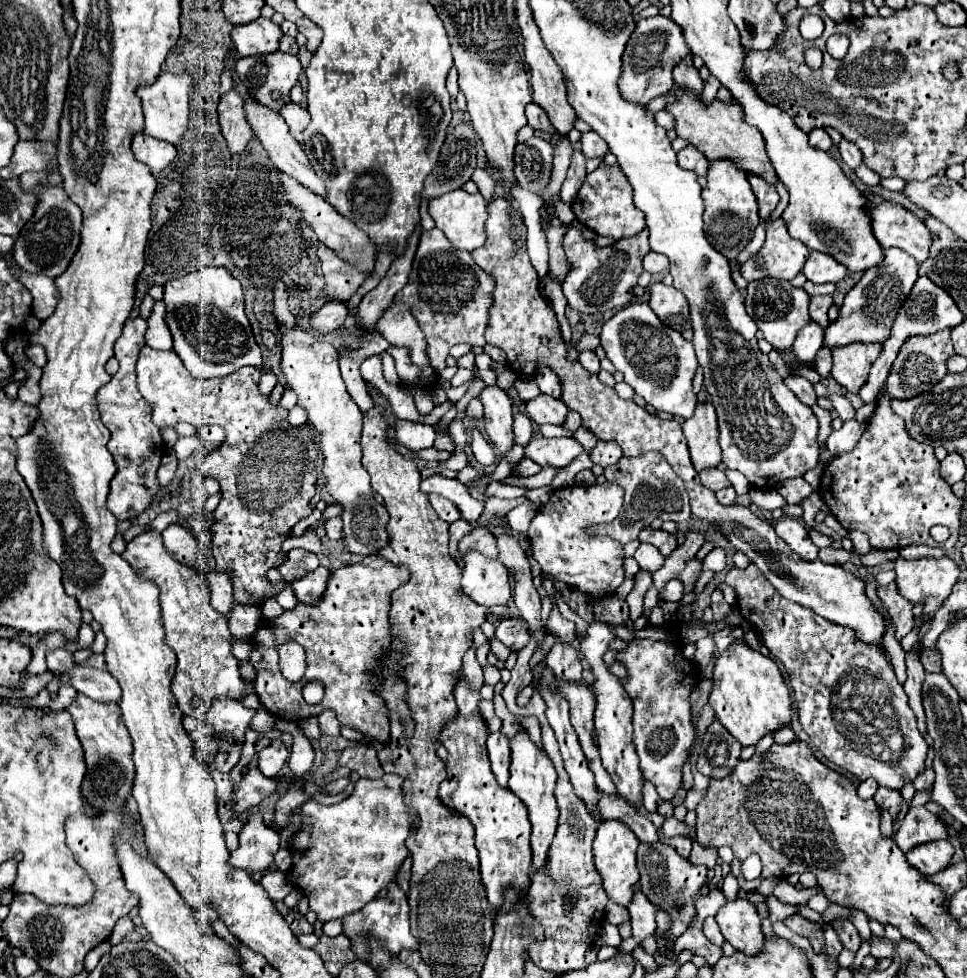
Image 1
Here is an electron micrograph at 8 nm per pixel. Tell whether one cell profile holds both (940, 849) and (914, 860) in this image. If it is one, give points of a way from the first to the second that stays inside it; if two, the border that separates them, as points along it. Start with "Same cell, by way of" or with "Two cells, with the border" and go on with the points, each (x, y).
Same cell, by way of (915, 859)

